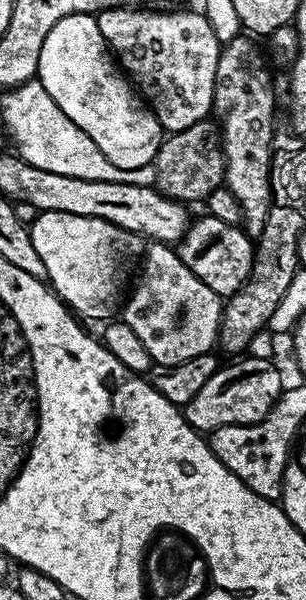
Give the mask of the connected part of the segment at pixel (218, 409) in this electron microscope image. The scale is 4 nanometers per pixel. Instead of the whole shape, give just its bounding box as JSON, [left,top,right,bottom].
[183,357,282,432]

